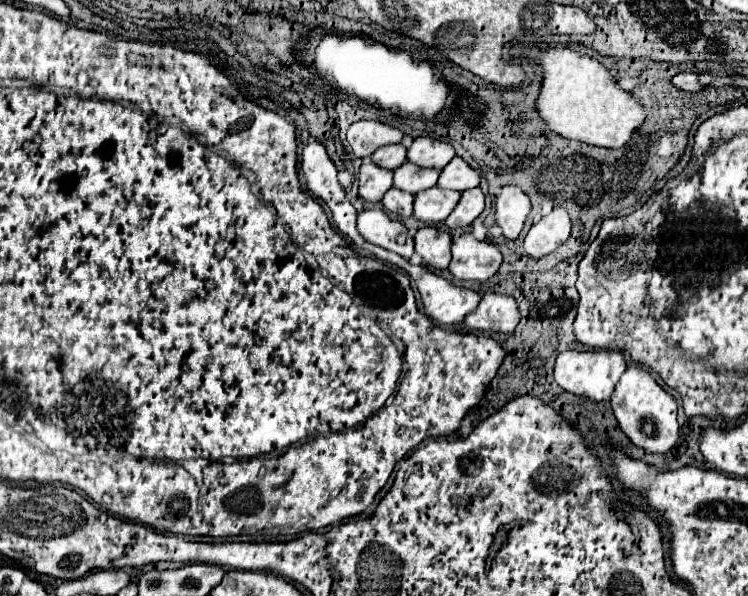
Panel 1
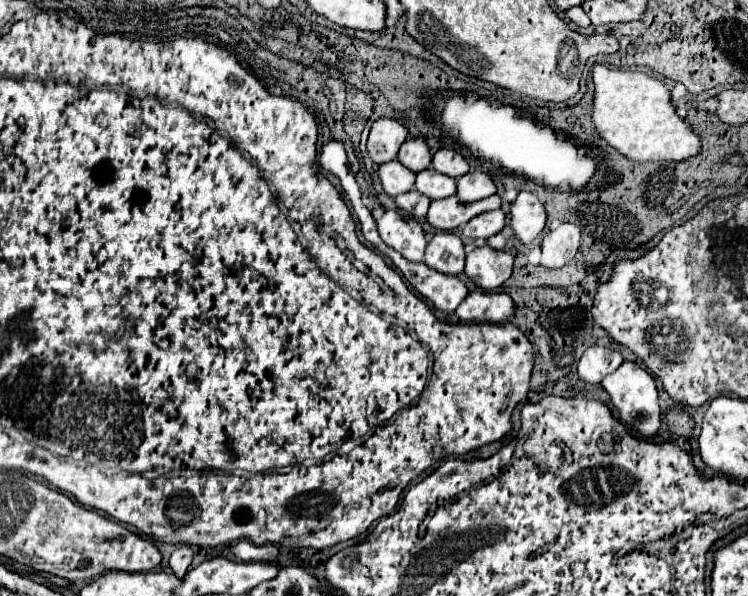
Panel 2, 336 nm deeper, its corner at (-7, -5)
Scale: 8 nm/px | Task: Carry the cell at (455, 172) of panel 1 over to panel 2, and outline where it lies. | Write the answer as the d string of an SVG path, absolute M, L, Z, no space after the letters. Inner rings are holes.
M470 171L458 179L458 193L456 195L460 197L460 201L472 203L472 201L486 199L494 193L496 193L496 185L490 179L490 175L484 171Z

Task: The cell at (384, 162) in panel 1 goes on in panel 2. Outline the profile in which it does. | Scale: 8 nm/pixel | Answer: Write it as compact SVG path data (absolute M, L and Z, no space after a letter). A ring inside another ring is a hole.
M420 137L404 141L404 145L400 147L400 153L398 153L398 161L404 163L414 173L428 169L432 163L432 153L430 153L428 143Z

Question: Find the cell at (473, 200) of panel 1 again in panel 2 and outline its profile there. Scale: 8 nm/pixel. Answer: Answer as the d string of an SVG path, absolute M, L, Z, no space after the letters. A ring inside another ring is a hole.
M496 209L476 215L472 221L468 221L464 225L464 235L470 239L488 239L500 233L504 227L506 227L506 215L502 209Z

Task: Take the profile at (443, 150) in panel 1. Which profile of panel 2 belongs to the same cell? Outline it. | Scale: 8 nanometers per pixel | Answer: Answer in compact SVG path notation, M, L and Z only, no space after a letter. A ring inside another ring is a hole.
M440 149L434 159L432 159L432 167L438 171L438 173L444 173L448 177L462 177L468 173L468 163L464 161L464 157L452 149Z

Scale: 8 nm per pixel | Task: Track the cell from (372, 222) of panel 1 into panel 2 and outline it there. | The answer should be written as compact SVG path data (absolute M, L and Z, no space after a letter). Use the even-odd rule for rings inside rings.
M386 211L378 221L380 237L408 261L422 261L426 239L422 225L400 211Z

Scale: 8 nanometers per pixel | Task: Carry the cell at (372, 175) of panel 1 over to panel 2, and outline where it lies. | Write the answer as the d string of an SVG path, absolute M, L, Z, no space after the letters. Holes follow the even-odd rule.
M394 159L390 163L382 163L380 165L380 181L382 181L384 191L390 197L396 197L396 195L406 193L406 191L410 191L414 187L416 173L412 173L398 159Z

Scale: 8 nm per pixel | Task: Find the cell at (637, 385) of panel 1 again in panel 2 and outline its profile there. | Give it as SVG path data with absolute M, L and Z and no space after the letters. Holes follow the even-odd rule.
M624 361L614 373L604 377L602 387L612 397L614 407L620 411L620 419L634 433L638 433L642 437L648 437L648 435L654 435L660 429L662 413L660 413L660 405L658 405L658 389L656 389L656 383L654 383L652 375L646 369L642 369L638 363Z

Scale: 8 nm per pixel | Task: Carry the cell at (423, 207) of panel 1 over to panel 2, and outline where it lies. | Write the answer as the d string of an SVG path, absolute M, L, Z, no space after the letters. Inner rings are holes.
M454 195L454 197L448 197L448 199L432 201L426 219L436 229L452 231L452 229L464 225L466 221L470 221L472 217L476 217L480 213L500 209L500 203L502 201L500 201L498 195L492 195L492 197L476 201L476 203L464 203Z

